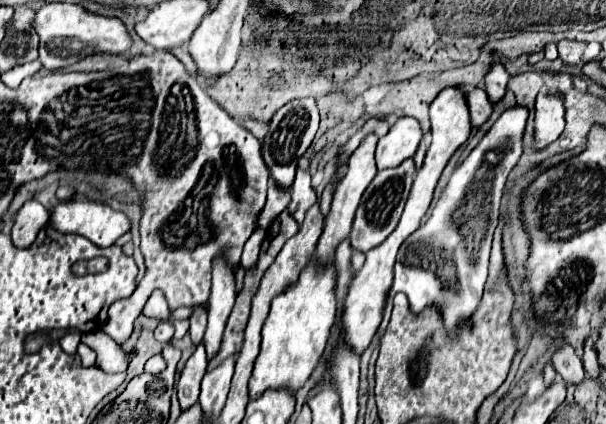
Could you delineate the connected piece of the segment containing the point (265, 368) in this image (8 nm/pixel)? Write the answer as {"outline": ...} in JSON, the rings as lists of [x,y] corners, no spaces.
{"outline":[[[315,260],[301,272],[299,282],[277,296],[271,304],[269,318],[263,326],[263,342],[261,352],[255,360],[255,368],[249,380],[249,398],[257,400],[265,390],[287,388],[289,392],[297,392],[311,376],[315,366],[319,364],[327,340],[329,330],[335,322],[335,270],[333,266],[321,270]]]}

